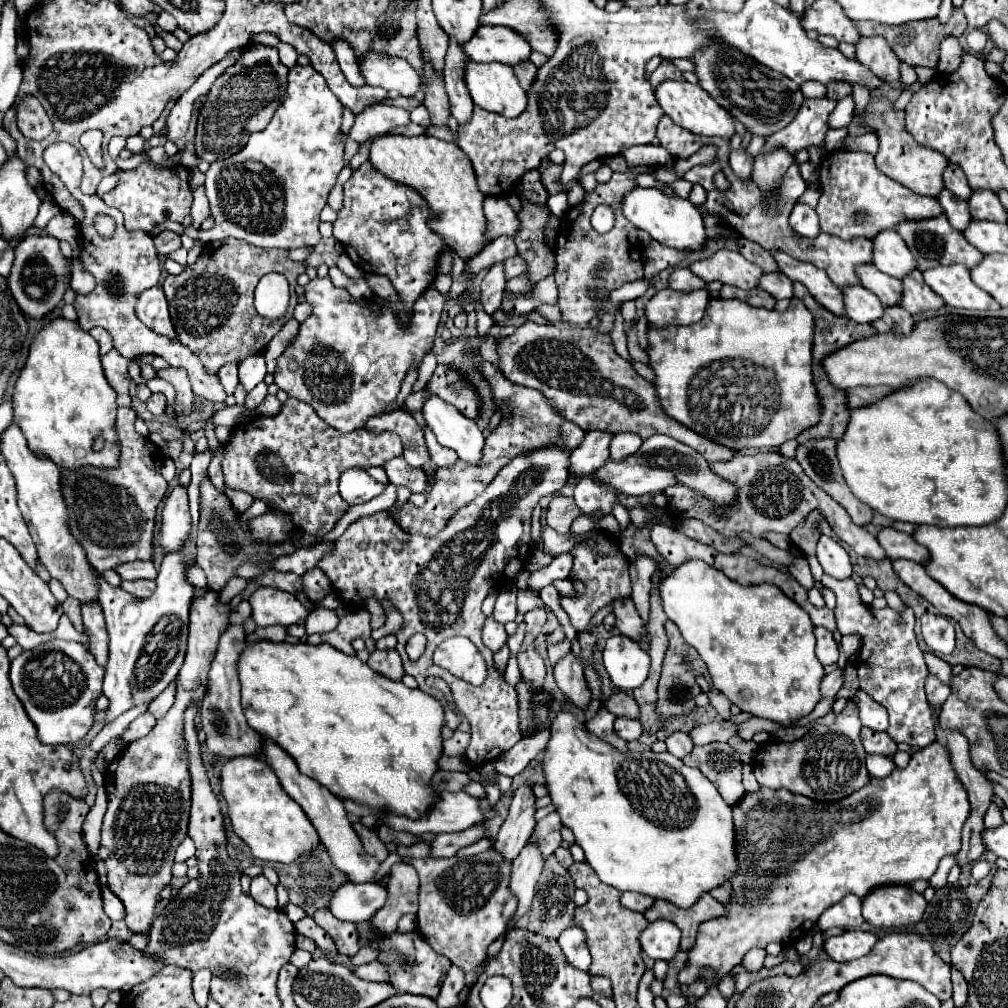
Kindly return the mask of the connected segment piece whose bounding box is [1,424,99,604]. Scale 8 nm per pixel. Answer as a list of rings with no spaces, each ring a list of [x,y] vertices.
[[[11,424],[3,432],[1,452],[15,476],[17,492],[19,492],[19,508],[29,526],[31,538],[37,546],[41,564],[47,568],[51,578],[57,578],[63,584],[63,588],[71,598],[79,600],[81,604],[97,600],[99,572],[89,564],[83,546],[77,542],[77,538],[73,538],[69,530],[69,512],[61,492],[61,472],[53,462],[49,462],[47,458],[39,458],[29,450],[25,436],[15,424]]]

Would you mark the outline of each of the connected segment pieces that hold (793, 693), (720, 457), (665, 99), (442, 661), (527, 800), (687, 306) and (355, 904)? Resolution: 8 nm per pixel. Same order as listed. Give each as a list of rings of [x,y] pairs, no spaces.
[[[689,560],[661,580],[659,592],[669,620],[679,626],[683,638],[707,664],[713,688],[725,694],[735,706],[757,718],[767,718],[783,726],[793,726],[813,712],[815,704],[821,700],[821,678],[825,676],[825,670],[815,656],[813,624],[807,612],[777,586],[739,586],[721,570],[707,566],[701,560]]]
[[[525,322],[513,336],[507,336],[505,342],[499,344],[497,352],[507,380],[539,390],[555,412],[585,432],[633,432],[643,440],[651,438],[651,434],[665,434],[695,448],[707,458],[707,462],[727,462],[737,454],[731,448],[701,438],[687,426],[669,418],[661,410],[655,386],[643,380],[635,368],[615,352],[609,336],[601,336],[593,328],[563,332],[553,326]]]
[[[685,80],[681,82],[663,82],[657,86],[655,90],[657,102],[661,104],[661,108],[665,110],[665,114],[677,124],[683,126],[685,130],[699,134],[699,136],[721,136],[721,138],[733,138],[735,134],[735,124],[729,116],[729,112],[725,108],[721,108],[713,98],[709,98],[709,94],[699,86],[699,84],[689,84]]]
[[[449,638],[443,640],[435,650],[435,664],[447,668],[451,674],[461,680],[479,686],[485,680],[487,666],[481,658],[481,652],[467,638]]]
[[[523,784],[515,790],[513,802],[509,808],[509,816],[505,818],[497,840],[495,850],[499,850],[509,862],[517,858],[521,848],[527,844],[527,840],[533,834],[533,828],[537,824],[535,820],[535,794],[531,784]]]
[[[663,288],[647,302],[645,320],[657,330],[665,326],[689,326],[703,318],[707,302],[709,294],[705,290],[683,294]]]
[[[379,882],[371,884],[343,884],[331,898],[329,910],[335,918],[345,922],[367,922],[387,902],[387,888]]]

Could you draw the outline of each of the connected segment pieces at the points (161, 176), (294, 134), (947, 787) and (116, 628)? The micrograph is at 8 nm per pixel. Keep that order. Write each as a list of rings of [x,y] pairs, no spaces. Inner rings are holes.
[[[141,164],[135,170],[129,172],[117,172],[119,184],[103,194],[103,202],[107,206],[119,208],[125,216],[125,228],[128,231],[149,232],[155,224],[163,220],[183,222],[183,218],[189,214],[191,208],[191,188],[189,188],[189,174],[183,166],[179,166],[179,172],[175,168],[159,168],[155,164]]]
[[[293,66],[289,70],[287,98],[283,100],[281,108],[277,108],[269,126],[263,132],[251,134],[247,146],[241,152],[209,166],[205,174],[205,190],[211,202],[211,216],[215,220],[215,226],[203,234],[195,234],[195,238],[211,242],[231,236],[265,250],[267,246],[281,250],[317,246],[321,240],[319,214],[327,204],[329,190],[335,186],[335,180],[343,170],[341,116],[343,106],[329,90],[325,78],[309,66]]]
[[[939,742],[915,750],[905,770],[895,768],[885,780],[871,778],[865,788],[833,806],[817,804],[817,812],[813,800],[795,796],[787,790],[777,792],[761,788],[757,794],[747,794],[741,804],[733,808],[739,858],[739,874],[731,882],[733,900],[727,906],[725,918],[715,918],[699,926],[695,948],[689,952],[685,968],[677,974],[677,982],[685,986],[699,982],[701,972],[711,968],[715,978],[713,982],[705,980],[705,984],[719,984],[733,966],[741,964],[751,948],[765,948],[769,942],[779,942],[783,946],[791,944],[809,932],[817,924],[817,918],[847,894],[865,898],[879,886],[909,886],[915,880],[929,880],[939,860],[957,854],[961,848],[961,828],[969,818],[969,812],[971,804],[967,800],[967,790],[951,766],[949,750]]]
[[[211,452],[197,454],[191,464],[191,484],[187,488],[189,494],[189,508],[193,518],[193,534],[191,540],[185,544],[181,554],[167,554],[161,562],[159,576],[157,576],[157,590],[147,600],[131,600],[131,594],[109,586],[103,578],[99,584],[99,604],[105,614],[107,632],[109,632],[109,664],[105,670],[103,694],[109,698],[107,708],[107,722],[115,720],[125,710],[141,704],[153,702],[169,682],[175,680],[181,662],[185,658],[187,648],[187,626],[189,626],[189,606],[193,600],[193,586],[185,582],[185,566],[195,560],[195,538],[197,538],[197,520],[199,520],[199,488],[203,478],[207,476],[207,468],[211,462]],[[141,656],[147,656],[151,664],[137,664]]]

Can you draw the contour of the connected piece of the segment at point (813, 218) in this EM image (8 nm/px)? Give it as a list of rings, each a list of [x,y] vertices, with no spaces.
[[[797,202],[797,206],[793,208],[791,216],[789,216],[789,224],[791,228],[801,234],[801,236],[809,236],[809,238],[815,238],[821,228],[819,228],[819,218],[817,218],[817,212],[815,208],[807,206],[807,204],[801,204]]]

